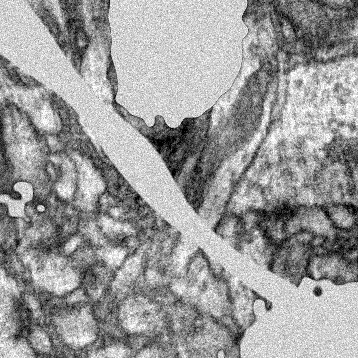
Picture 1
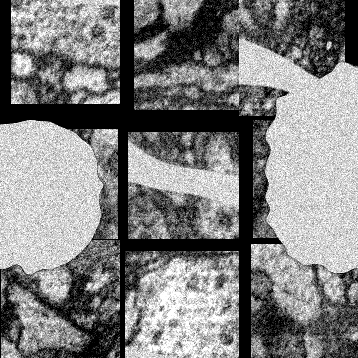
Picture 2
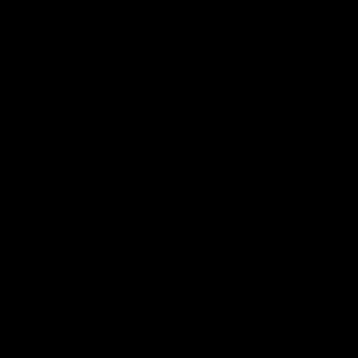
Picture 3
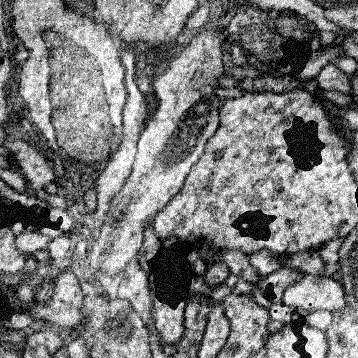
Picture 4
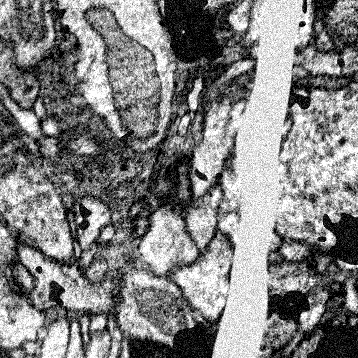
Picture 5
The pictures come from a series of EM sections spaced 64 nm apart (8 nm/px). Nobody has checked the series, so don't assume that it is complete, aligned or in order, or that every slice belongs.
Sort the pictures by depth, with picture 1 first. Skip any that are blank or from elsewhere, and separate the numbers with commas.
1, 4, 5, 2

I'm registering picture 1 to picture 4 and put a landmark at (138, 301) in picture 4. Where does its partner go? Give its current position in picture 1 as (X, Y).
(206, 296)

